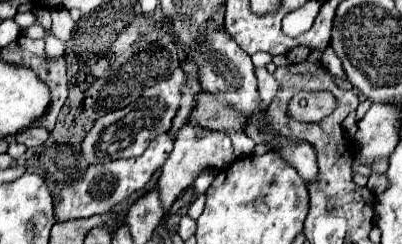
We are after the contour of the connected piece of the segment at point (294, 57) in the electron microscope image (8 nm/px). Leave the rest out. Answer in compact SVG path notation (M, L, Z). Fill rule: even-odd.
M298 46L290 50L286 57L290 64L298 64L305 61L310 54L311 49L304 46Z

